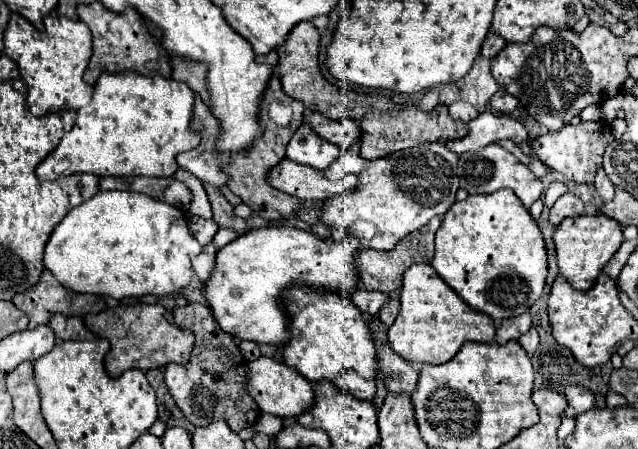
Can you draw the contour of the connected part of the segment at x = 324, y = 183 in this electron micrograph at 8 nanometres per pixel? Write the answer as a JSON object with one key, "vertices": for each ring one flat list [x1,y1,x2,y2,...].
{"vertices":[[285,158,269,172,269,184,301,200,325,202,337,194,347,194,357,190,357,176,347,174,341,180,331,180,317,168,301,166]]}

